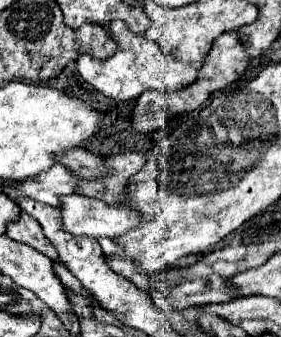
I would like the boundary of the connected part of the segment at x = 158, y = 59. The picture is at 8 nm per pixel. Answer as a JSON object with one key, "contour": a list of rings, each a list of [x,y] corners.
{"contour":[[[116,19],[114,23],[110,23],[108,33],[114,41],[118,41],[120,49],[106,61],[94,59],[90,55],[80,55],[78,73],[94,89],[104,93],[106,97],[112,97],[114,101],[138,99],[138,95],[144,93],[146,89],[160,89],[160,91],[182,89],[190,85],[198,77],[198,71],[202,69],[200,63],[180,63],[178,59],[174,59],[174,55],[170,53],[164,55],[158,43],[154,43],[152,39],[146,39],[142,33],[132,33],[130,27],[122,23],[122,19]]]}

